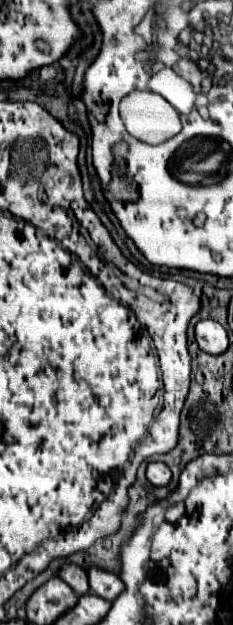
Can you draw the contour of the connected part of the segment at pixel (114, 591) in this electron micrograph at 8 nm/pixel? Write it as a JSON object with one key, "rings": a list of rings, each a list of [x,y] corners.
{"rings":[[[90,567],[88,575],[90,575],[90,589],[98,597],[102,597],[106,601],[114,601],[124,591],[122,579],[118,575],[114,575],[114,573],[102,571],[98,567]]]}

